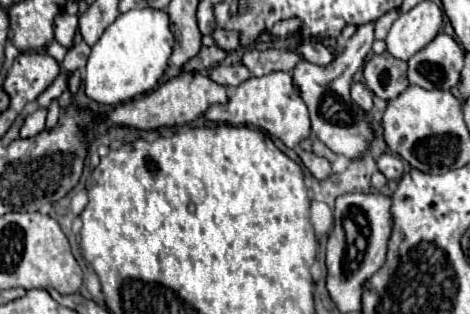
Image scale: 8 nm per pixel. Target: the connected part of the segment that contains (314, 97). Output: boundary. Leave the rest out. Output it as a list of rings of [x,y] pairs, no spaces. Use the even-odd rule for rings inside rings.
[[[374,23],[360,25],[358,31],[352,35],[352,39],[348,39],[344,53],[340,53],[328,67],[318,67],[302,59],[292,69],[294,87],[298,89],[298,93],[302,95],[310,111],[314,135],[334,153],[344,155],[348,159],[360,157],[372,143],[372,131],[370,131],[368,117],[364,123],[364,111],[358,105],[354,105],[350,97],[350,81],[354,81],[352,79],[354,73],[364,65],[364,59],[370,53],[372,43],[374,43]]]

